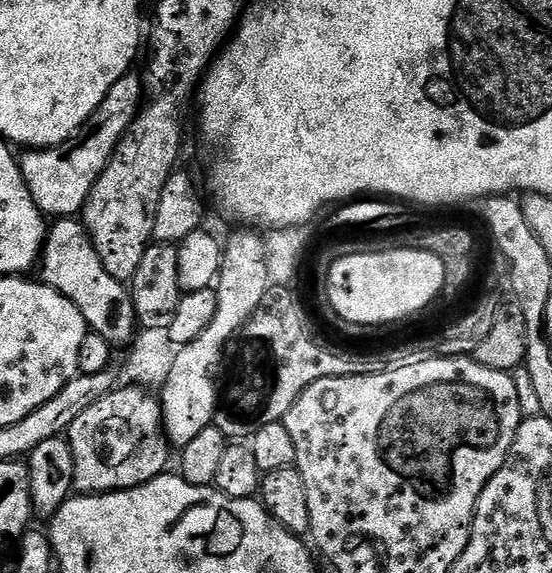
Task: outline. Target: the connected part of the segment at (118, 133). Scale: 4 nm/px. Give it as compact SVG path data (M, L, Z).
M135 71L126 73L121 80L113 83L101 107L97 107L91 120L74 140L51 149L33 149L18 158L29 195L33 195L33 203L37 203L44 215L51 219L71 219L82 214L97 179L111 162L115 149L127 134L142 103L143 83L140 74Z

